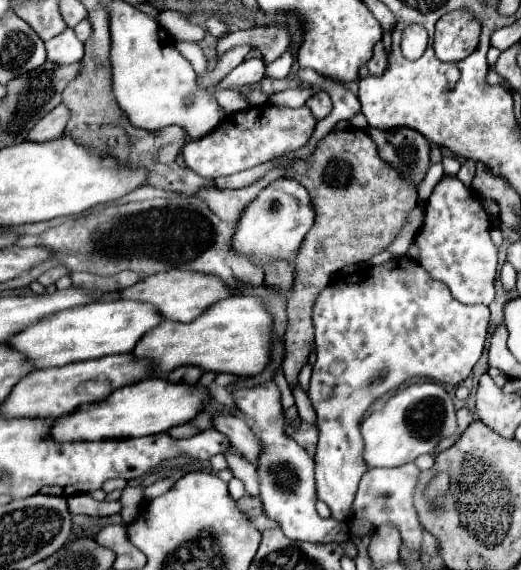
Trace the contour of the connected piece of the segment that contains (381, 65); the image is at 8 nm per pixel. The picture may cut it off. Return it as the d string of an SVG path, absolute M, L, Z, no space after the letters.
M380 41L380 43L374 45L374 55L372 55L372 59L370 59L366 65L362 65L360 77L380 75L384 69L386 69L386 51L384 51L384 45L382 45L382 41Z

